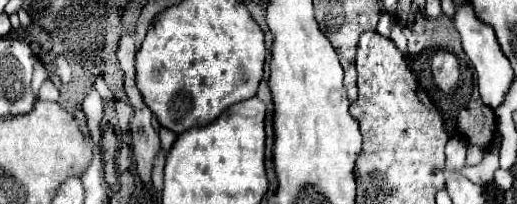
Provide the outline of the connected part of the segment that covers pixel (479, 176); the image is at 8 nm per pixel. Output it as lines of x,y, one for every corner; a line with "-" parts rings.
492,145
480,164
464,167
461,174
473,183
486,185
492,181
496,169
498,169
498,145

